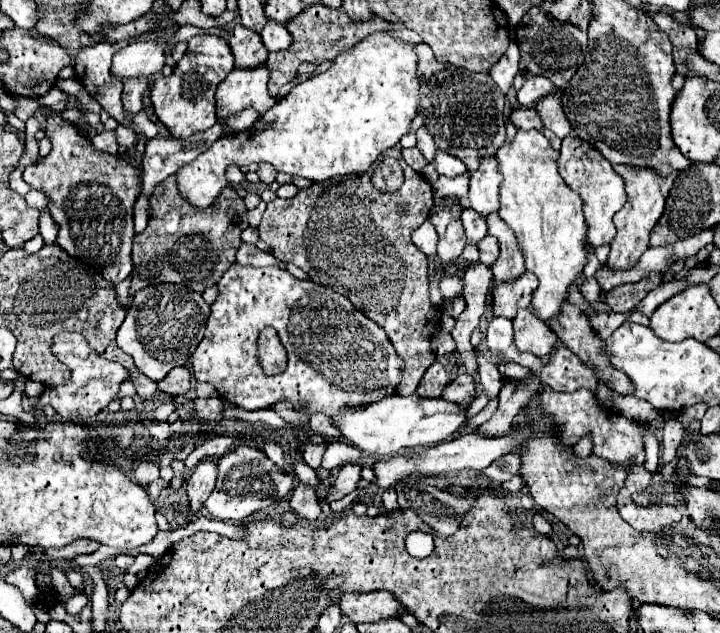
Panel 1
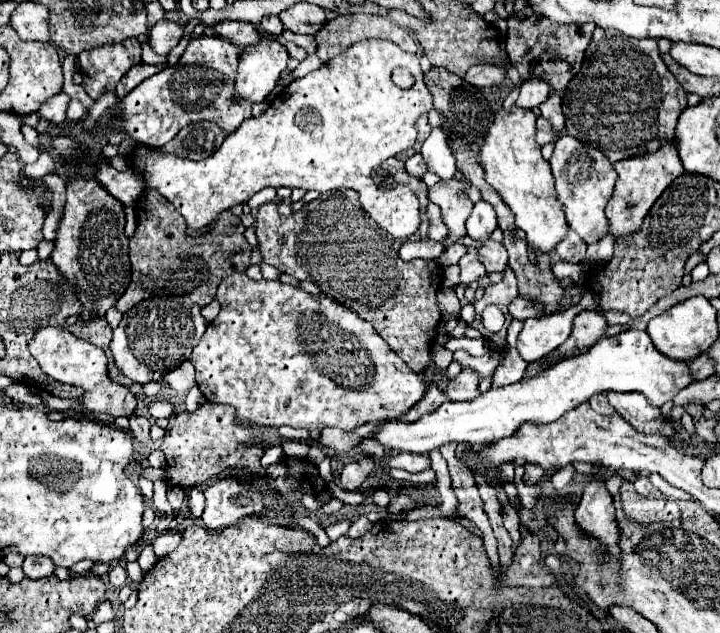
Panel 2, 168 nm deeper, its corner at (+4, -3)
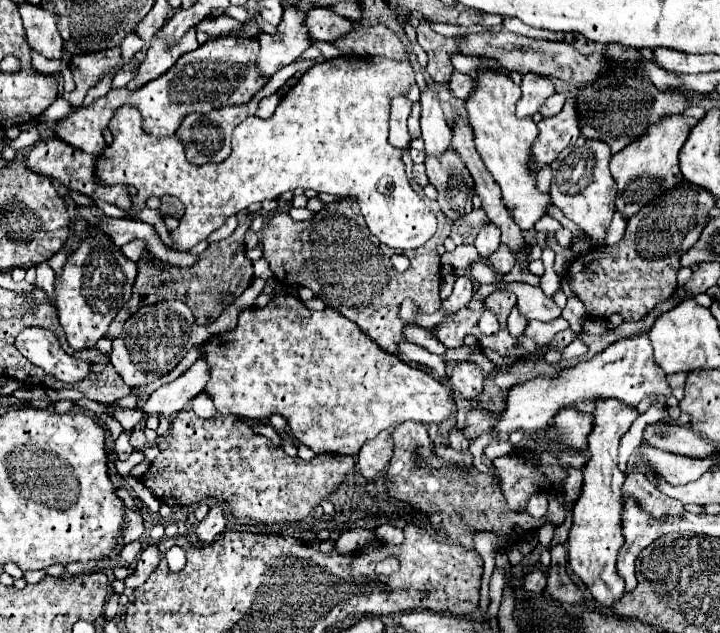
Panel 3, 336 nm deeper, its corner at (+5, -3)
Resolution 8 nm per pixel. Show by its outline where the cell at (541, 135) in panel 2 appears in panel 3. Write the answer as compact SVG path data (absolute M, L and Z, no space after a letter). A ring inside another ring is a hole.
M575 98L567 100L559 116L543 118L539 124L539 136L531 144L531 170L549 166L563 148L575 144L579 132L579 112L575 112Z

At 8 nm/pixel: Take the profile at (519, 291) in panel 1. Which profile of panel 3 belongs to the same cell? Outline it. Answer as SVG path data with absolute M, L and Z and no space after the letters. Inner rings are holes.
M509 282L501 284L501 288L513 292L517 296L517 308L527 320L541 320L549 322L561 316L561 308L553 302L553 298L547 298L541 288L523 284L523 282Z

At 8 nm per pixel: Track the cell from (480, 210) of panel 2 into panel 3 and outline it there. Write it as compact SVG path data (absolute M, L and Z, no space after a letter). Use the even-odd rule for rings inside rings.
M487 224L479 232L479 236L475 238L475 248L477 248L477 252L479 252L481 258L489 258L491 252L495 252L499 248L499 244L501 244L499 234L501 232L499 232L499 228L495 228L495 224Z

